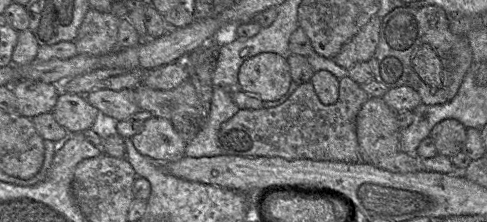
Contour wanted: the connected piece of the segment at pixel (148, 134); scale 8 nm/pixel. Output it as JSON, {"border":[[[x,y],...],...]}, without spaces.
{"border":[[[150,117],[142,129],[131,137],[136,150],[157,162],[173,162],[184,157],[186,143],[171,120]]]}

